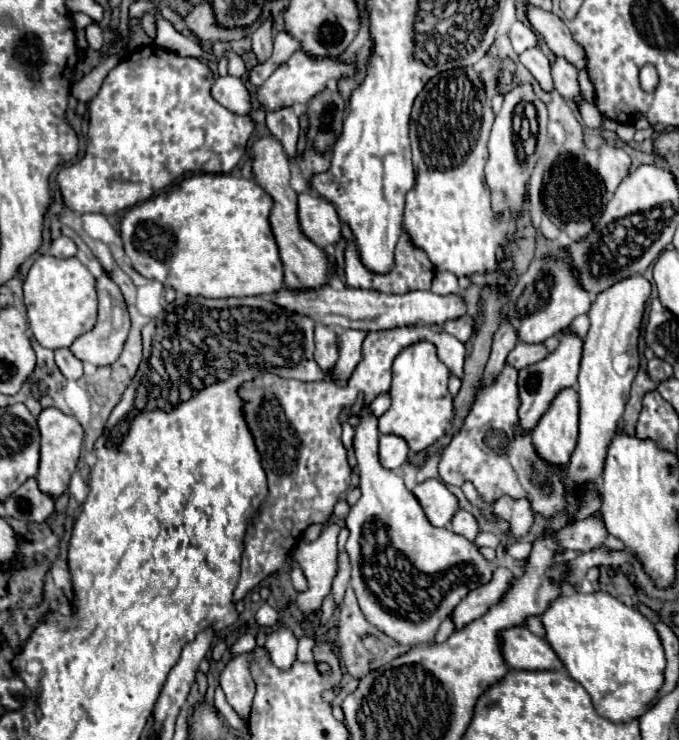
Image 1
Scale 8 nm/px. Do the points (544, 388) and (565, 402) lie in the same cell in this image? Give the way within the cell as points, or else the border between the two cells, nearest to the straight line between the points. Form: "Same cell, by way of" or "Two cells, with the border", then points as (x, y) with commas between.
Two cells, with the border (531, 435), (536, 425), (539, 424), (544, 416), (544, 413), (548, 412), (556, 395), (562, 389), (574, 387)

